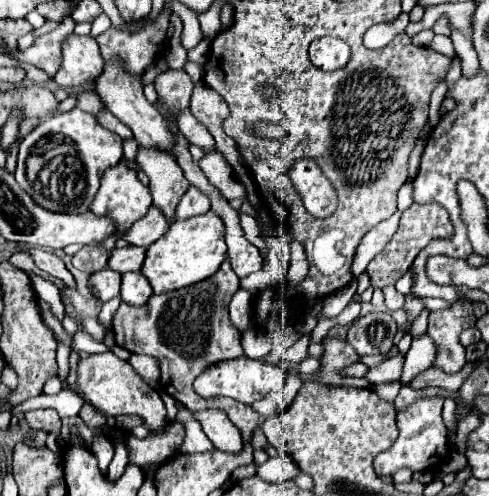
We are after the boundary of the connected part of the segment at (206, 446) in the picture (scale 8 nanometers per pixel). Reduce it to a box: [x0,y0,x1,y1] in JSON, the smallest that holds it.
[176,410,212,454]

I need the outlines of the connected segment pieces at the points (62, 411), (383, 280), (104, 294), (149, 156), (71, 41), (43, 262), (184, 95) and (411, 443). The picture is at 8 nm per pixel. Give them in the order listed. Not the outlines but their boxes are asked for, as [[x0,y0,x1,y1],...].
[[12,390,82,418],[366,204,452,288],[90,268,120,302],[136,148,190,220],[54,34,104,90],[30,248,76,288],[156,70,192,116],[374,396,448,476]]

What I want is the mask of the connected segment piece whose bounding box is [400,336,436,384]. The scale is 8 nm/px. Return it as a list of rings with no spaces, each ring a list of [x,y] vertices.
[[[430,336],[412,340],[412,348],[406,354],[400,382],[408,384],[418,372],[430,368],[434,364],[434,358],[436,358],[436,344]]]

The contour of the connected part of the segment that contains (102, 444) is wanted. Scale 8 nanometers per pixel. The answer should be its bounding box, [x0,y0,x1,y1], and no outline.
[92,436,114,476]

